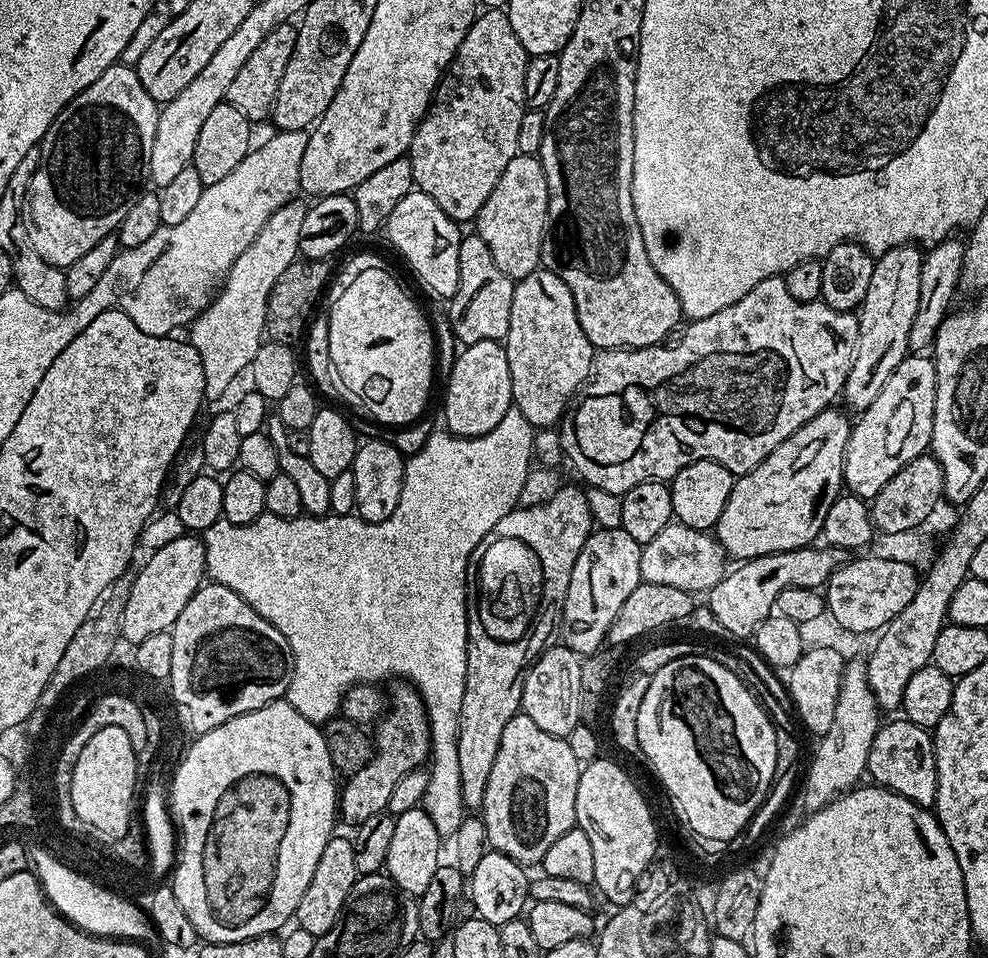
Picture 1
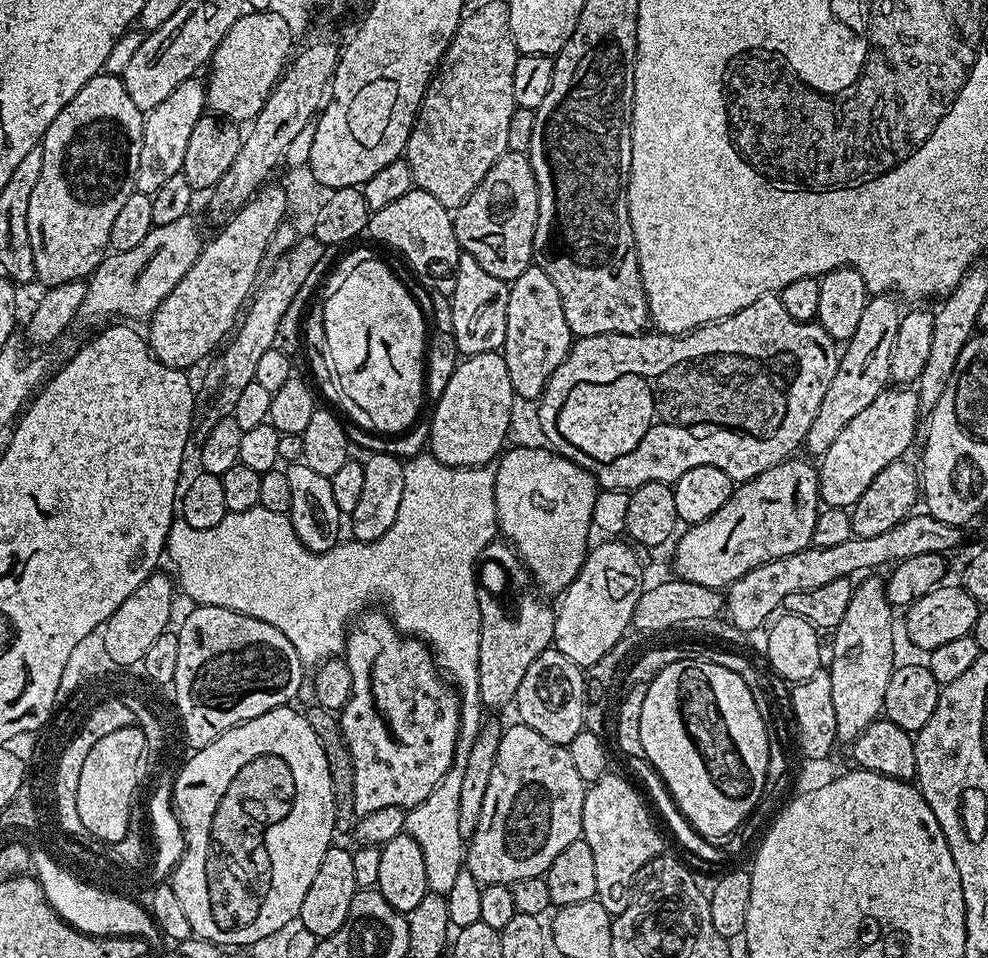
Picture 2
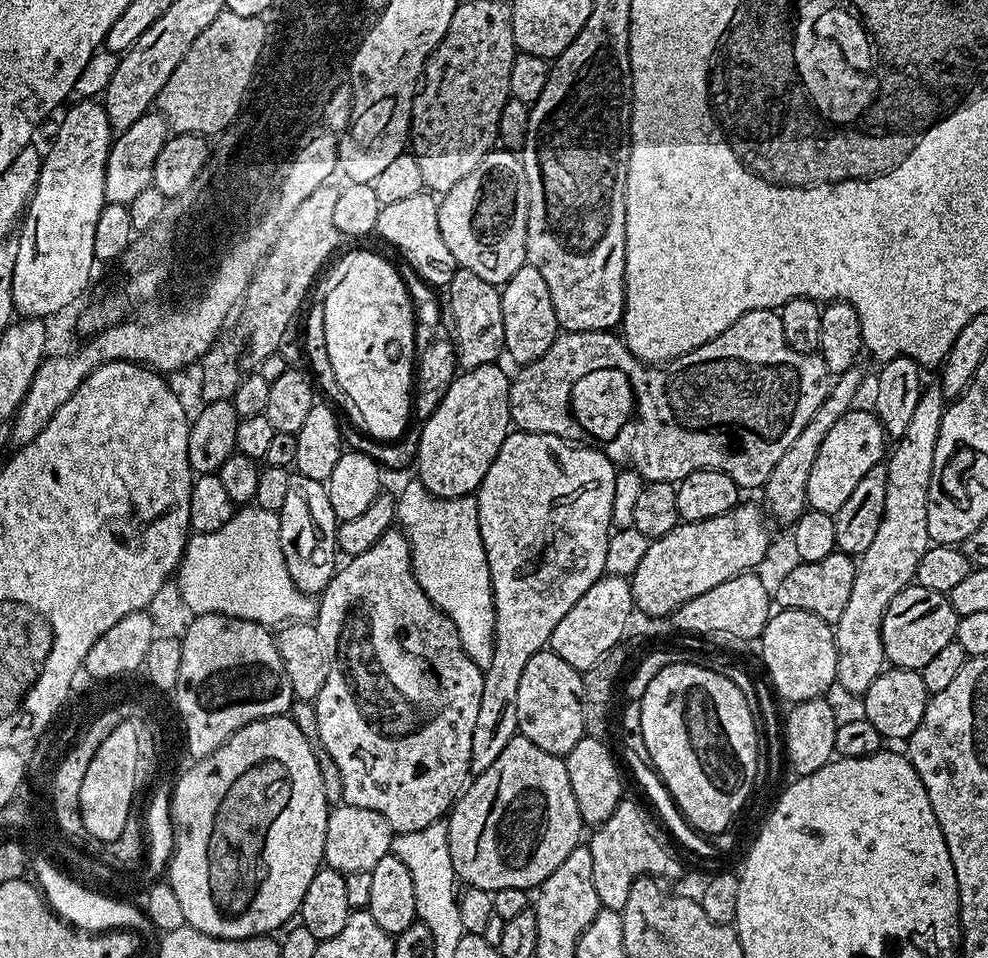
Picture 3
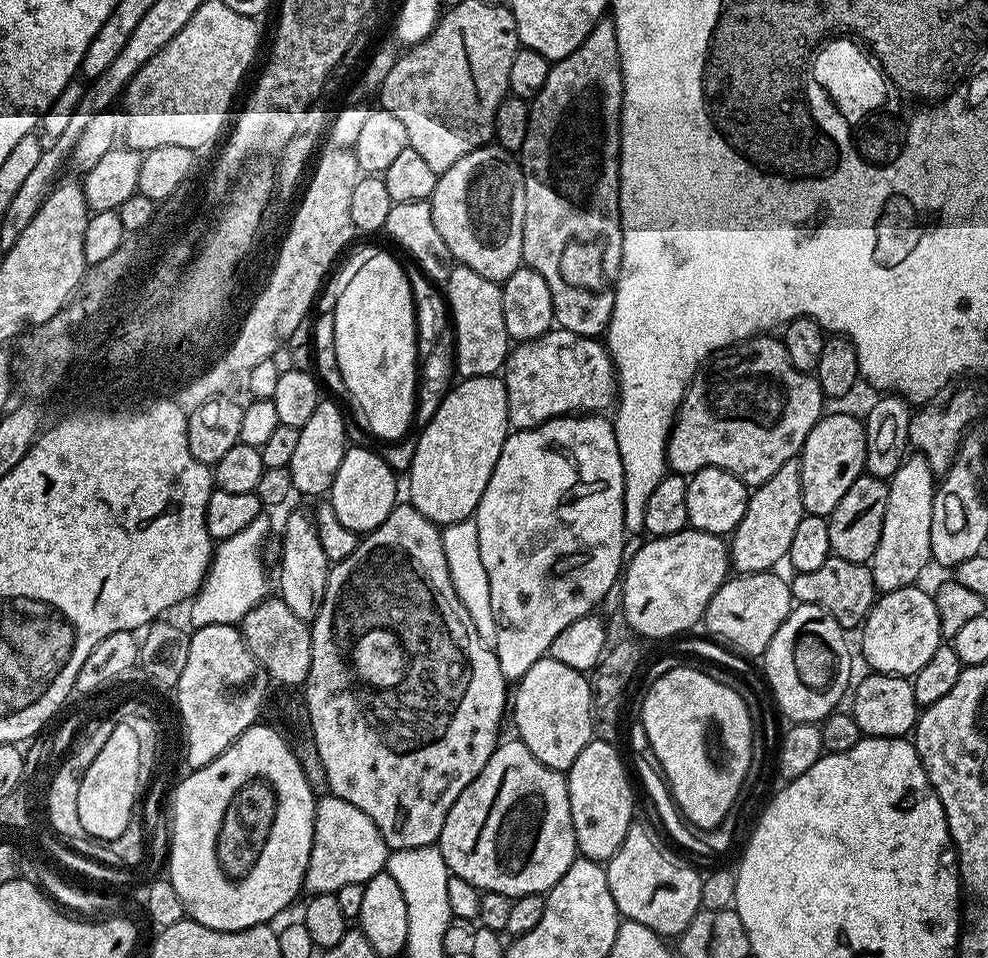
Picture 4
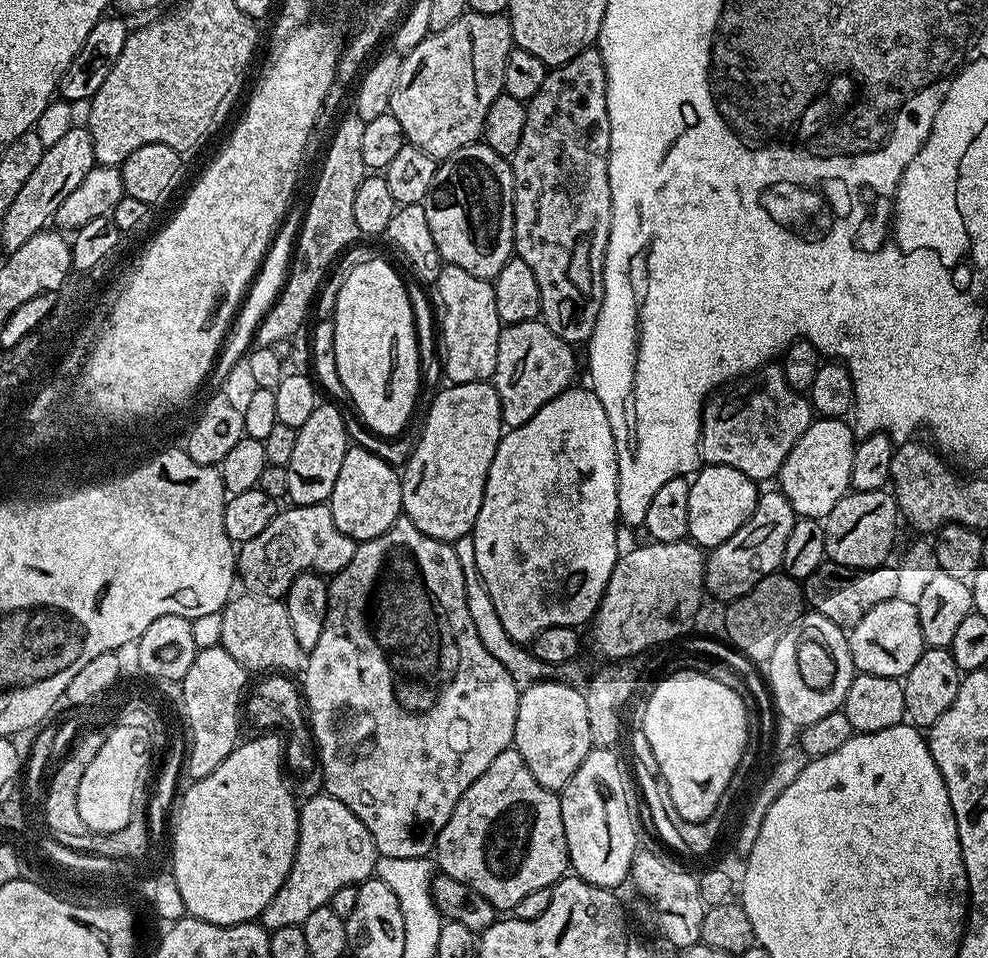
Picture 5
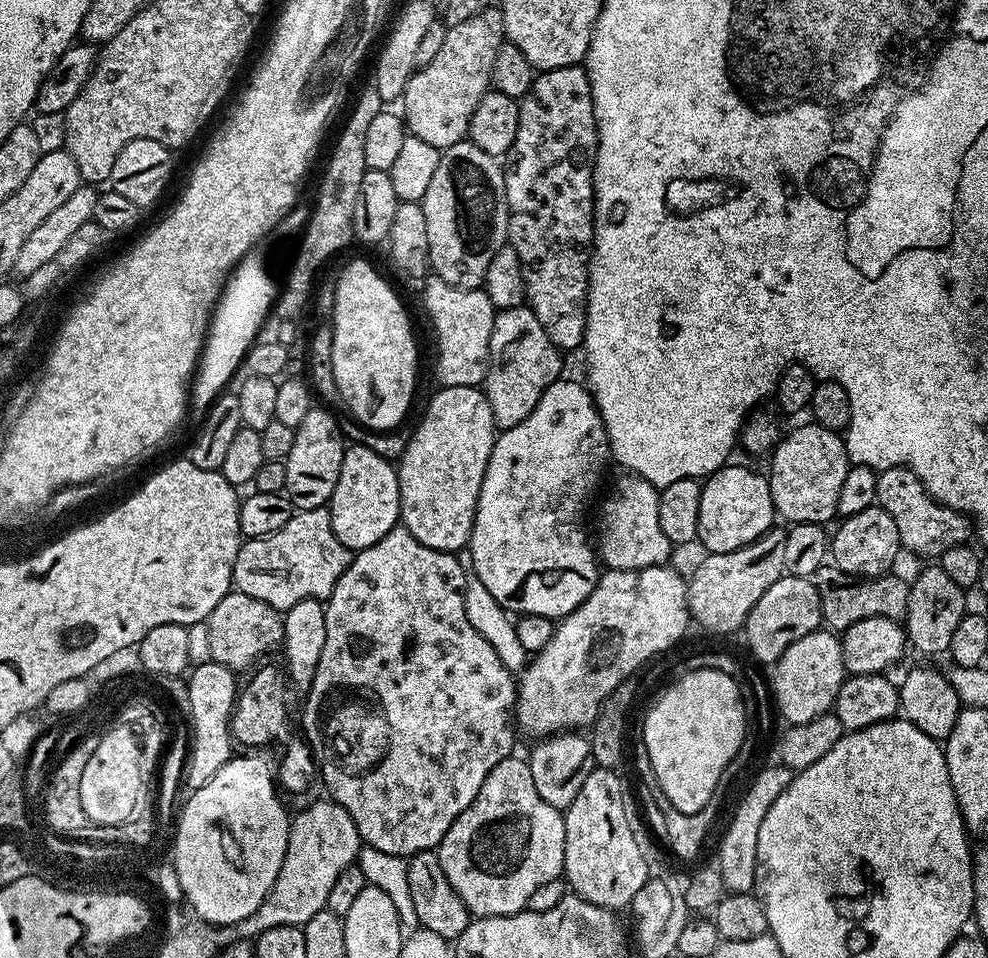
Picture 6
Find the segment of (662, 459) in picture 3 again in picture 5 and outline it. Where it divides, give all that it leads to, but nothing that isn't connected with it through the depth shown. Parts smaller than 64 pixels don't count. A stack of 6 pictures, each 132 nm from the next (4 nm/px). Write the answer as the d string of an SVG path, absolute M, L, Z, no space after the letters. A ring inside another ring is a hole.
M543 319L530 322L518 322L501 327L498 338L498 366L493 374L491 383L496 386L496 393L500 399L500 418L505 429L522 426L522 422L530 422L550 398L562 394L566 389L573 387L576 376L576 356L573 345L567 344L550 326L544 324ZM769 362L763 368L739 377L727 390L708 397L700 421L701 461L734 466L734 470L742 470L742 474L757 482L771 476L773 479L782 462L786 462L786 454L794 450L794 442L798 442L813 419L807 395L798 394L790 387L779 363Z

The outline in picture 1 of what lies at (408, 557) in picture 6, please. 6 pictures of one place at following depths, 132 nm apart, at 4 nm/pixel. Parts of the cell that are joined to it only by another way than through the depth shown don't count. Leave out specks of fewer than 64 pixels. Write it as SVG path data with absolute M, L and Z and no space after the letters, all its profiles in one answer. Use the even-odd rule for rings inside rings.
M404 682L400 688L400 728L384 728L380 737L375 737L375 752L372 760L353 776L343 781L338 792L338 816L349 826L355 826L366 822L374 814L387 809L390 798L402 782L407 772L419 769L420 764L429 759L432 747L432 735L428 732L428 712L424 709L424 703L420 693L413 685Z

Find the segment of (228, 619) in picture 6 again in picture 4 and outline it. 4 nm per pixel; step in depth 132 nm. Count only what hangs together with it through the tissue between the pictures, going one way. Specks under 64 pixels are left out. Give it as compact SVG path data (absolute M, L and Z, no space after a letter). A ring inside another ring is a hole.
M272 594L250 609L238 627L250 654L254 654L254 658L263 666L269 681L303 685L308 677L312 657L312 630L309 621L298 618L298 614L294 614L294 610L290 610L290 606L286 606L279 595Z

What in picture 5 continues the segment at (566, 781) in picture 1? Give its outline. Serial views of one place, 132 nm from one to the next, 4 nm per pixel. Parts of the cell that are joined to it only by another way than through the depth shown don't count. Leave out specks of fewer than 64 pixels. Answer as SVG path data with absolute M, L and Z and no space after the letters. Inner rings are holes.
M516 751L498 754L498 758L494 758L494 762L490 762L490 766L486 766L484 773L473 782L470 790L462 794L458 806L454 806L450 822L442 826L436 839L434 860L443 875L478 890L478 894L498 910L511 910L521 898L526 898L526 894L552 888L569 871L559 795L540 785Z

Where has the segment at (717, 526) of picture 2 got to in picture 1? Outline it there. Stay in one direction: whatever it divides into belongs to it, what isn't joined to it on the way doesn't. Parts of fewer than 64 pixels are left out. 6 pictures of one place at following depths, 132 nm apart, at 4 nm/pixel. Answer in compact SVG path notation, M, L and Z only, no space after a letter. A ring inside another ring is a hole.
M829 406L806 422L786 442L782 442L754 470L745 472L733 483L730 498L722 506L722 514L714 529L714 539L724 547L725 553L736 562L770 555L780 551L794 551L813 543L824 530L826 510L841 495L844 488L844 455L852 424L836 406Z

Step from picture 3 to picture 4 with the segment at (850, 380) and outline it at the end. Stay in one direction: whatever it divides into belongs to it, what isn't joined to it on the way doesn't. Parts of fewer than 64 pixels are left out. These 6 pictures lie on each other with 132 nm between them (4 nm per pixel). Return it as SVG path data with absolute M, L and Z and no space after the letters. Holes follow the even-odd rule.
M799 459L784 463L776 473L770 474L766 482L755 485L751 489L746 506L746 514L742 514L742 522L730 534L730 564L737 573L767 572L777 567L779 560L783 561L790 550L790 542L798 530L798 522L806 515L802 506L802 482L800 481Z

